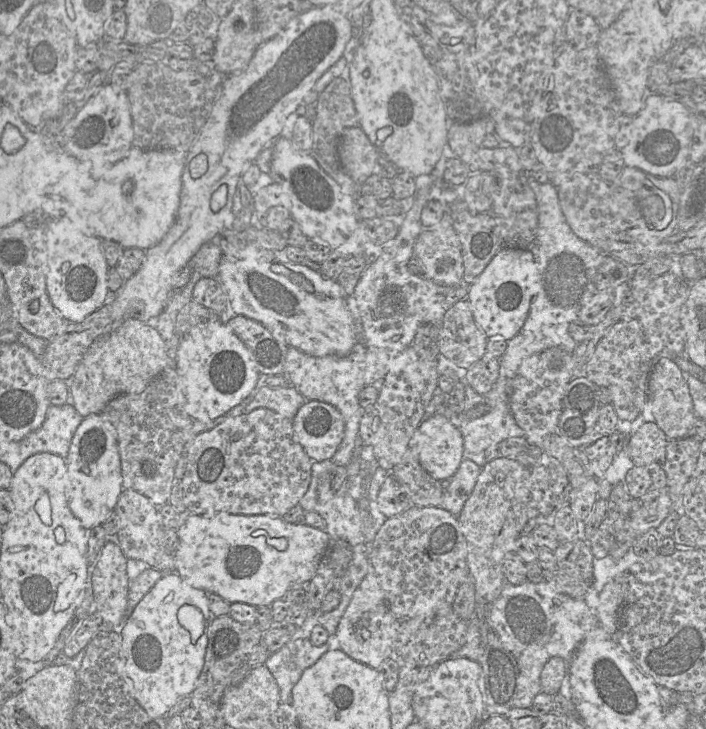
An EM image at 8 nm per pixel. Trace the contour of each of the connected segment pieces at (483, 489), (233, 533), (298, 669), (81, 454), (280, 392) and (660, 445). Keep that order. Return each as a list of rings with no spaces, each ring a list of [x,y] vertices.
[[[497,457],[486,463],[481,468],[475,487],[469,498],[466,500],[463,509],[457,518],[449,511],[439,506],[411,505],[402,513],[385,520],[370,545],[368,560],[370,562],[371,571],[374,572],[378,578],[379,585],[384,591],[389,609],[395,620],[394,654],[397,651],[401,651],[401,649],[408,644],[411,637],[418,631],[421,624],[425,620],[432,619],[439,608],[452,606],[456,590],[459,587],[459,584],[463,583],[465,579],[471,579],[474,583],[476,604],[492,604],[499,597],[502,588],[506,583],[502,572],[504,557],[508,552],[513,552],[515,550],[515,542],[517,538],[522,535],[522,510],[530,501],[530,475],[531,468],[509,458]]]
[[[219,512],[213,516],[203,517],[190,514],[183,525],[176,528],[178,535],[178,546],[174,553],[174,571],[189,585],[196,588],[204,588],[207,593],[215,593],[230,603],[241,602],[253,606],[270,606],[276,599],[281,599],[293,585],[308,583],[312,579],[324,556],[329,544],[329,535],[326,531],[308,526],[304,523],[288,523],[280,516],[269,515],[242,515]]]
[[[297,638],[290,639],[269,655],[265,665],[279,686],[281,703],[291,703],[292,688],[303,671],[318,661],[328,649],[327,644],[314,646],[308,638]]]
[[[102,414],[84,417],[72,438],[68,454],[67,496],[68,505],[81,525],[89,530],[115,512],[115,506],[123,490],[121,461],[114,425]]]
[[[263,386],[251,402],[243,408],[242,413],[248,414],[257,408],[267,408],[292,420],[306,401],[293,386]]]
[[[643,423],[627,439],[627,451],[634,466],[661,468],[666,457],[668,439],[654,423]]]

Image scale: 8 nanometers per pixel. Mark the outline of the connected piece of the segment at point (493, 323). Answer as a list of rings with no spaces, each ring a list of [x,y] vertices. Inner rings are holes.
[[[502,247],[484,271],[469,285],[467,300],[474,321],[487,339],[509,341],[523,327],[536,295],[536,262],[529,249]]]

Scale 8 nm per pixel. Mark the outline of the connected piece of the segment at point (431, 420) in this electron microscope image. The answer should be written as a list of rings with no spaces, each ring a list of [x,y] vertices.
[[[438,413],[422,420],[409,441],[409,448],[436,480],[450,479],[463,460],[463,437],[459,428]]]

